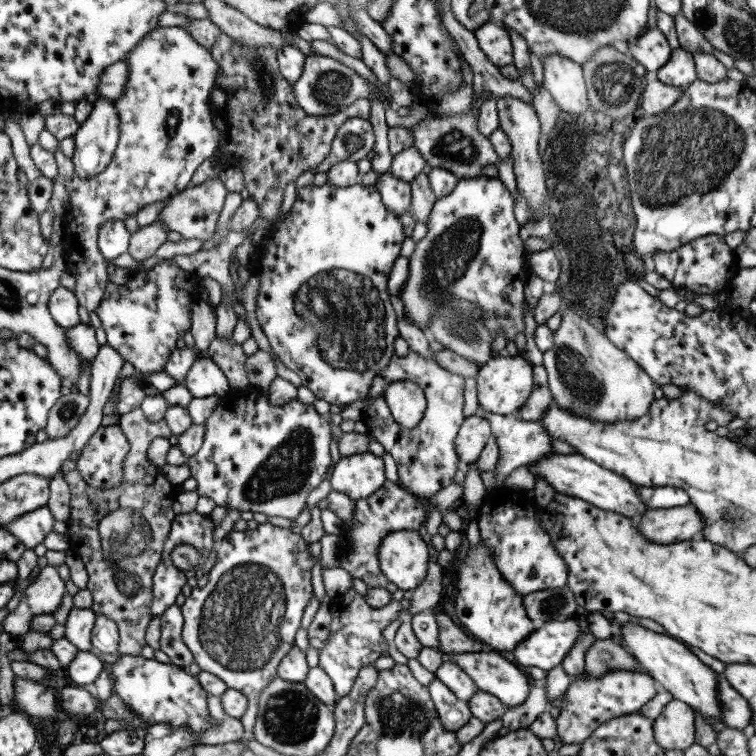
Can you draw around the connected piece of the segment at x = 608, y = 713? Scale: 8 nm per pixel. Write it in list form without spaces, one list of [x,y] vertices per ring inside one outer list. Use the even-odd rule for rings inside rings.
[[[610,670],[598,677],[581,673],[574,677],[562,694],[559,715],[555,718],[557,737],[565,744],[579,745],[594,728],[613,717],[636,713],[658,691],[655,681],[645,671]]]

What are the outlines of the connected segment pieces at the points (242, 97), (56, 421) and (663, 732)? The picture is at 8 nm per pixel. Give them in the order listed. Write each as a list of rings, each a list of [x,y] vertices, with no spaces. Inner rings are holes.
[[[193,19],[183,27],[185,32],[194,42],[209,51],[213,61],[217,65],[216,81],[208,96],[207,111],[211,116],[211,123],[218,132],[218,141],[212,157],[219,166],[231,166],[239,168],[243,176],[243,186],[258,204],[261,217],[267,218],[269,224],[274,214],[279,210],[283,188],[305,170],[314,168],[324,158],[330,156],[330,142],[341,124],[352,117],[365,120],[369,118],[370,102],[366,98],[354,100],[341,112],[331,116],[307,116],[297,106],[296,98],[290,85],[281,76],[276,61],[276,50],[271,46],[247,46],[231,40],[227,34],[209,20]]]
[[[79,392],[61,395],[49,408],[46,425],[42,428],[47,439],[65,436],[83,416],[88,395]]]
[[[679,700],[669,701],[662,713],[653,719],[655,743],[664,750],[683,750],[694,742],[694,712]]]

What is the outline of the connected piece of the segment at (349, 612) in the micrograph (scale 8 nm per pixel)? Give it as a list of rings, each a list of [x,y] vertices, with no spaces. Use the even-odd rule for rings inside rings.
[[[349,588],[341,595],[330,599],[330,623],[326,643],[318,650],[318,665],[331,679],[334,693],[342,697],[350,691],[358,670],[373,663],[383,651],[380,644],[381,630],[401,611],[399,602],[391,600],[382,608],[371,608],[355,590]]]

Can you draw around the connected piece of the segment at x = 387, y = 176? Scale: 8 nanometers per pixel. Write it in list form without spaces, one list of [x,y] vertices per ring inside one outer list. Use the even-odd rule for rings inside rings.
[[[389,171],[376,178],[374,187],[385,208],[397,217],[410,208],[409,183],[395,178]]]

